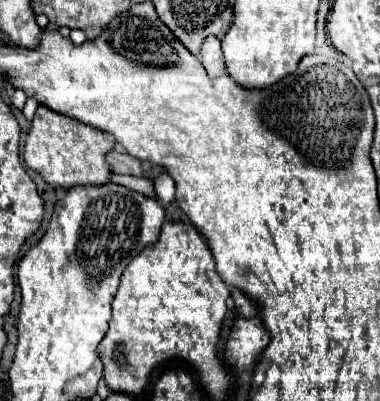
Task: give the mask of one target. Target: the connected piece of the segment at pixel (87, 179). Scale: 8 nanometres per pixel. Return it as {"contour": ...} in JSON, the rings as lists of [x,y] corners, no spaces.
{"contour":[[[39,105],[35,111],[35,119],[31,123],[31,131],[25,139],[25,163],[35,169],[49,185],[69,189],[73,185],[103,185],[109,183],[109,165],[107,153],[115,147],[115,137],[111,133],[99,131],[91,125],[85,125],[73,117],[55,113],[49,107]]]}

